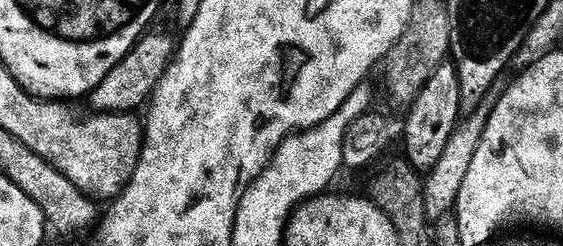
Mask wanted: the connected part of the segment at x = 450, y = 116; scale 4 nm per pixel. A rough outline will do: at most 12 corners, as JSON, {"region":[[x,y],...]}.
{"region":[[440,65],[408,106],[408,164],[439,163],[462,120],[459,75]]}

